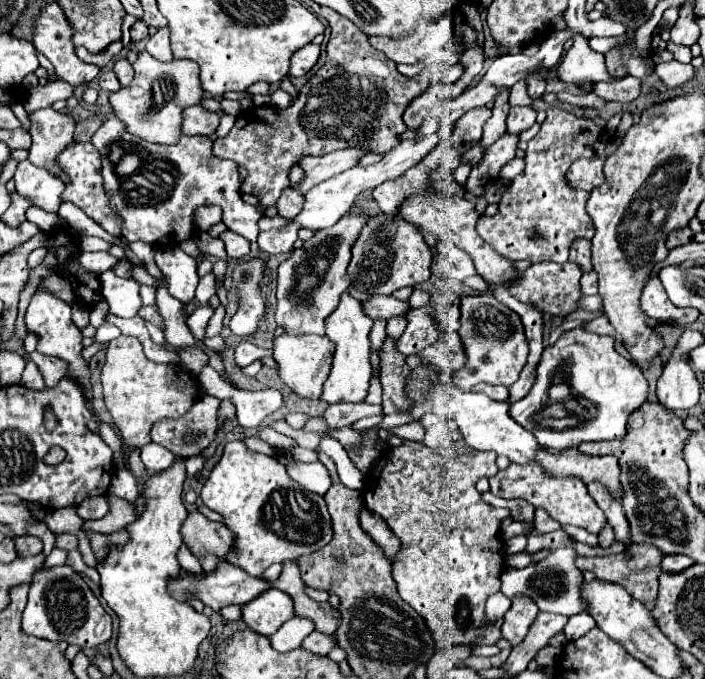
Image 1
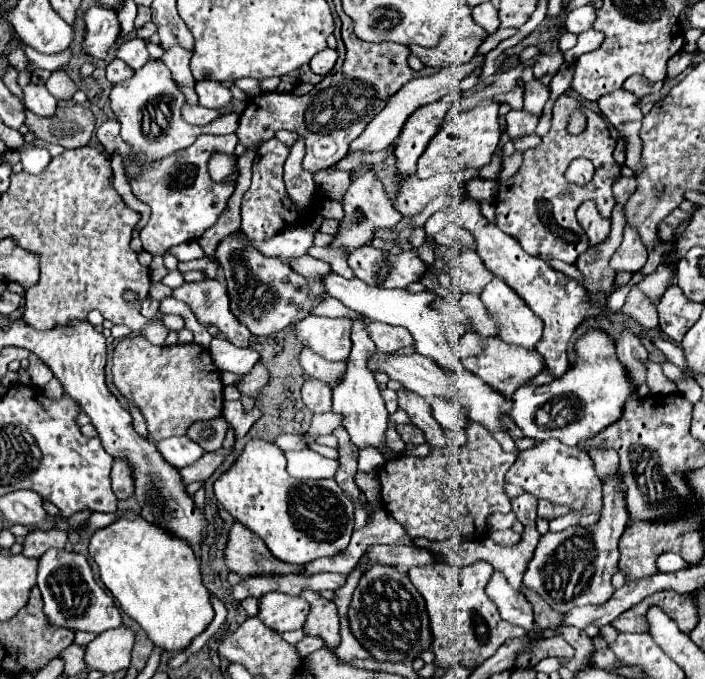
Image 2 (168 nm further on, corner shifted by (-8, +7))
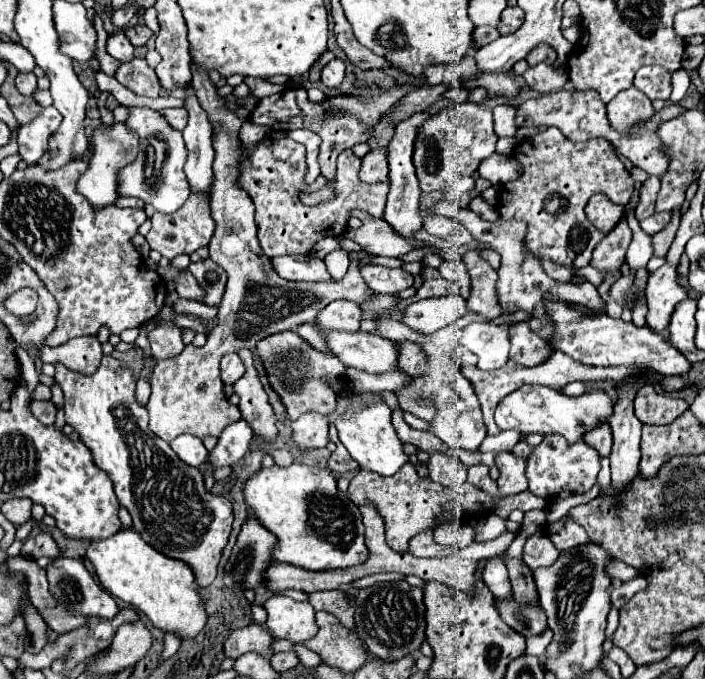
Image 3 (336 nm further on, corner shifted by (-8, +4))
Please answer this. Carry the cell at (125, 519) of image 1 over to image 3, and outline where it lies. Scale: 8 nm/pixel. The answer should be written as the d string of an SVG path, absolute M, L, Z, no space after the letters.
M42 531L36 537L28 537L22 545L22 557L30 557L30 559L40 559L40 557L50 557L56 559L60 555L60 549L56 545L56 541L52 539L50 533Z

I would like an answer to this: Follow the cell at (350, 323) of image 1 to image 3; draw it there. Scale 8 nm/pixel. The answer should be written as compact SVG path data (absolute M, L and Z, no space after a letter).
M356 393L342 415L334 421L342 445L358 461L360 469L376 471L380 475L394 475L404 463L408 463L408 455L402 451L402 443L392 427L390 413L390 407L378 393Z

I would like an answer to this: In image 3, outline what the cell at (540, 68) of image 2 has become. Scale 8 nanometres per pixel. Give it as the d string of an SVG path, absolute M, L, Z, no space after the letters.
M540 45L540 47L534 47L534 49L528 53L526 61L528 61L530 67L536 67L538 63L556 65L556 51L552 51L552 47L548 47L548 45Z

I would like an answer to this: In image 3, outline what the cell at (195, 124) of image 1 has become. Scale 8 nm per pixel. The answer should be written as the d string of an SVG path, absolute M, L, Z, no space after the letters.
M178 107L178 109L162 109L162 115L178 131L182 131L186 127L186 123L188 123L188 113L186 113L184 107Z

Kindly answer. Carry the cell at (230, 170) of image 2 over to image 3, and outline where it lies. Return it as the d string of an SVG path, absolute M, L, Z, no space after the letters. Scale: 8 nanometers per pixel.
M194 67L192 85L213 127L212 147L215 155L212 165L214 179L210 185L210 207L212 217L216 221L216 231L208 249L210 259L228 273L228 283L222 303L218 307L218 323L208 335L206 345L186 345L180 355L156 361L148 377L152 389L150 401L146 403L150 415L150 429L154 435L168 443L182 433L190 433L200 439L208 435L218 437L228 423L240 419L240 411L238 407L228 403L228 397L224 395L224 383L220 379L218 363L224 353L238 351L240 347L254 349L256 343L264 337L282 331L292 331L302 323L312 323L312 319L316 319L316 315L328 303L336 299L360 303L360 299L364 299L364 291L368 291L368 285L360 279L358 273L360 259L352 259L350 269L342 281L328 283L292 283L282 279L274 271L270 257L264 255L256 237L254 205L248 193L240 187L239 131L242 121L228 107L228 101L216 93L216 87L210 83L208 75L200 75L200 71L196 71Z

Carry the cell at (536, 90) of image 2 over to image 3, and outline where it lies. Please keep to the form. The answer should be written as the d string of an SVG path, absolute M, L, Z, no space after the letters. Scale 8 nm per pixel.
M540 63L536 67L530 67L522 77L524 77L526 85L532 91L538 91L538 93L560 91L568 81L568 73L564 69L550 67L550 65L544 65L544 63Z

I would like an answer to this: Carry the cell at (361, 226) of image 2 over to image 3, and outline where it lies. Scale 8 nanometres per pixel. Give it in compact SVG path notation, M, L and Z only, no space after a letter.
M370 151L362 159L362 167L358 173L360 181L372 185L372 183L382 183L388 179L388 163L386 163L386 153L384 151Z

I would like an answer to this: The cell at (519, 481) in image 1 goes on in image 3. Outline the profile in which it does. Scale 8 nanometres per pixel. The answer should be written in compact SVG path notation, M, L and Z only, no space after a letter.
M548 435L542 439L540 445L532 449L532 453L526 459L526 479L528 479L528 489L546 501L558 501L566 499L572 495L582 495L588 493L594 483L596 475L600 471L600 457L592 447L588 447L582 439L580 443L568 445L560 435Z

